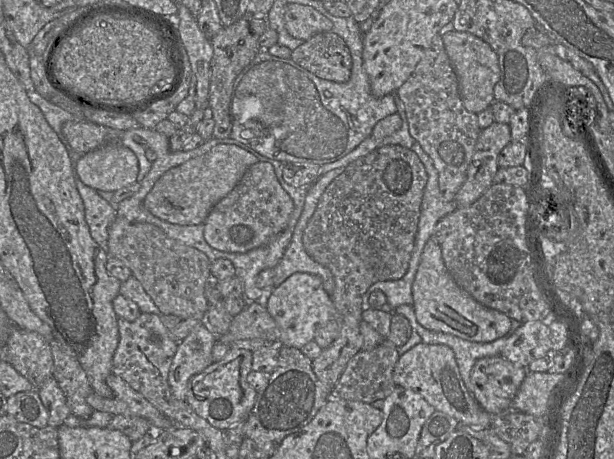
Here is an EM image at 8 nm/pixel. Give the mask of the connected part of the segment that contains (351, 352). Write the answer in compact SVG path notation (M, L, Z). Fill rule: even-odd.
M387 145L373 150L373 152L362 156L345 167L345 171L340 174L331 184L327 187L325 192L322 194L317 208L309 220L304 234L303 234L303 246L307 254L313 258L317 263L329 269L333 275L335 286L333 293L330 298L334 304L336 311L336 319L340 323L340 334L337 339L326 349L323 349L321 354L312 360L313 371L318 380L323 384L325 391L330 394L334 389L335 385L339 381L342 373L344 372L349 361L355 356L360 350L362 350L363 336L360 332L360 324L362 318L362 304L363 296L367 292L368 288L377 282L398 280L401 279L407 272L409 262L415 247L415 239L418 231L418 223L421 213L421 203L423 199L423 193L425 186L428 181L428 175L426 169L419 159L418 155L411 149L405 148L401 145Z

